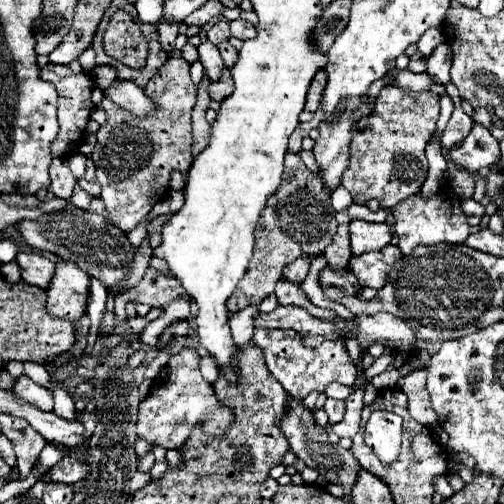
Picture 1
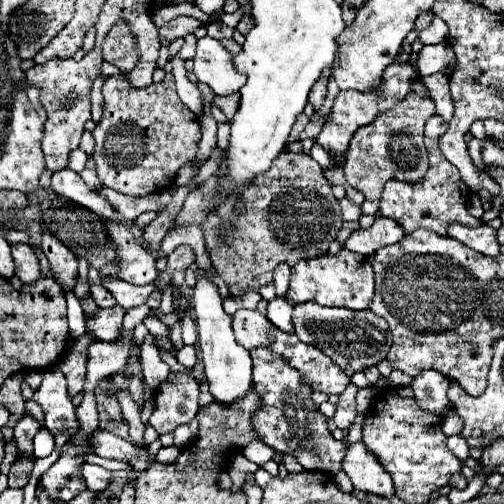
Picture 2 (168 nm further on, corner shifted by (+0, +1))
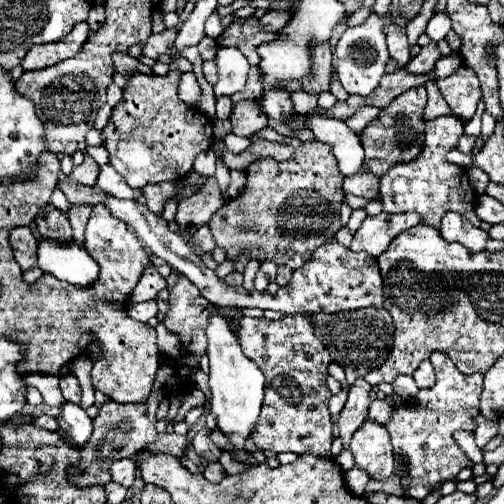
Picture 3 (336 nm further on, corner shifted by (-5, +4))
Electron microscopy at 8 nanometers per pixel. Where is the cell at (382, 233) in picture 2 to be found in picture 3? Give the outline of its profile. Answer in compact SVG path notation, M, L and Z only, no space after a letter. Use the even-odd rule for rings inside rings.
M413 212L405 214L377 214L377 216L367 216L359 230L353 236L351 250L353 252L367 252L371 256L379 256L387 250L389 242L403 230L413 228L421 224L421 216Z

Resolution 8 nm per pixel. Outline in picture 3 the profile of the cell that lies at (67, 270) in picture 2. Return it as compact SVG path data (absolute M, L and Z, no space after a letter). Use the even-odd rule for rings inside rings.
M47 204L43 206L41 214L37 214L37 220L35 220L35 226L39 230L39 234L43 238L53 238L53 240L69 240L73 236L73 230L71 230L71 224L69 224L69 218L65 212L57 210L55 206Z

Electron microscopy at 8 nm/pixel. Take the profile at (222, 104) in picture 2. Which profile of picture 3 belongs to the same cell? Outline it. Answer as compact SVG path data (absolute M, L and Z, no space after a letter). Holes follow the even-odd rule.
M253 100L239 102L233 108L233 114L229 120L233 124L235 136L251 136L251 134L257 134L261 128L267 126L267 116L255 106Z

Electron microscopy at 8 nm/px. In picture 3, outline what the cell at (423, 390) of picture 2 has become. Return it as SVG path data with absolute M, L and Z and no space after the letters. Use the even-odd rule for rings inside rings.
M423 360L419 364L419 368L413 372L413 378L417 382L419 388L431 388L435 384L435 372L433 372L433 366L429 360Z

